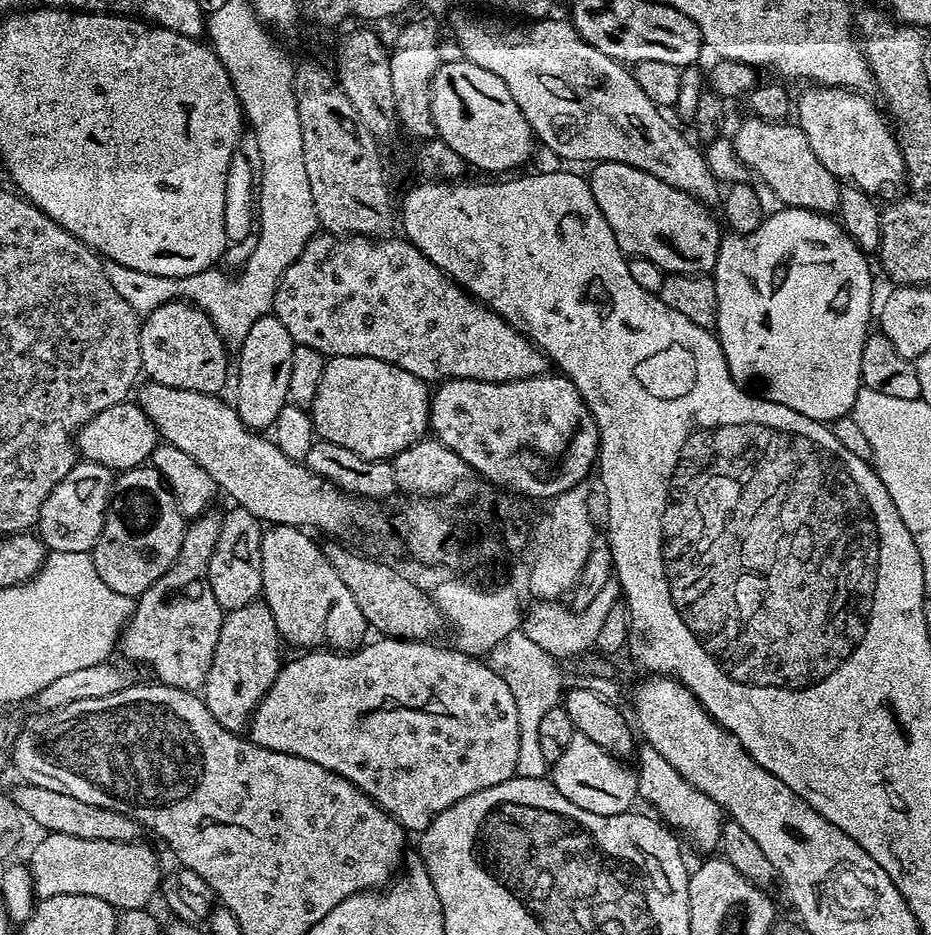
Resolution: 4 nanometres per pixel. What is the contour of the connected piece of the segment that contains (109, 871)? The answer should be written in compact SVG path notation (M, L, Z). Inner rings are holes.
M57 832L45 833L42 838L33 848L28 861L33 893L37 899L86 894L102 898L113 908L124 911L147 907L161 889L162 871L158 858L144 842L102 842L101 839L73 838Z

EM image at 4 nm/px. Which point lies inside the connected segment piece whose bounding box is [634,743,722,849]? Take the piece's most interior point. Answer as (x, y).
(682, 807)

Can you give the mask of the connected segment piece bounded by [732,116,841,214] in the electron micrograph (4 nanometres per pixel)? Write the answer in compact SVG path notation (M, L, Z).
M748 116L732 134L737 156L751 173L756 173L768 188L774 190L781 205L810 209L825 214L838 209L841 185L836 176L816 158L802 129L792 122L770 121Z

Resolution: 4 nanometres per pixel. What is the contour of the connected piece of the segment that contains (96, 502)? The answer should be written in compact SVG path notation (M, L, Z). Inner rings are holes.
M81 459L72 467L70 474L66 474L66 478L62 478L62 482L58 482L54 490L50 490L50 494L42 502L35 527L48 552L91 553L104 529L104 516L112 498L113 483L113 469L93 460Z

